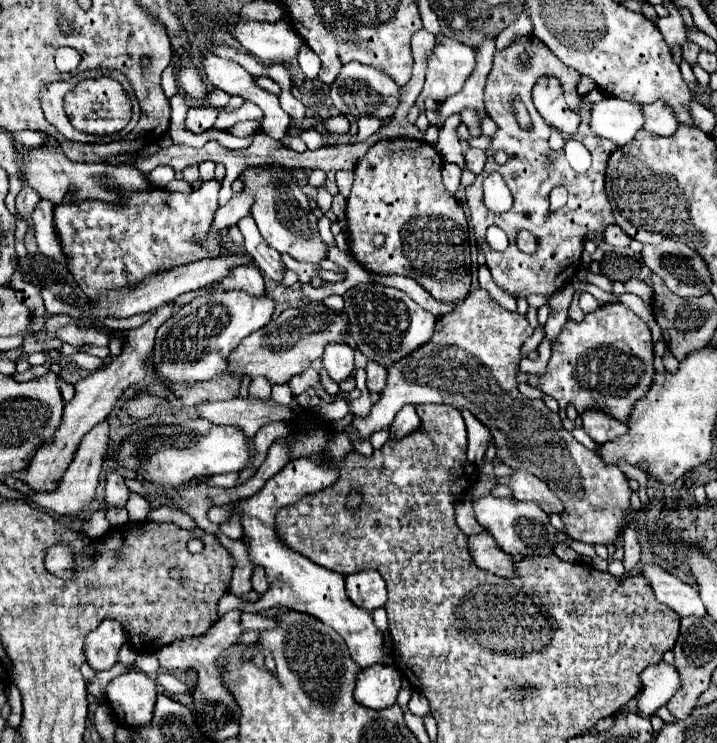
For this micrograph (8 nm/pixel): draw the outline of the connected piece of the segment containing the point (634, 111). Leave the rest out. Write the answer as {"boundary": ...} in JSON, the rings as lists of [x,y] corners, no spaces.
{"boundary":[[[605,98],[595,102],[591,108],[589,130],[599,136],[615,142],[617,146],[627,144],[643,124],[639,104],[631,104],[619,98]]]}

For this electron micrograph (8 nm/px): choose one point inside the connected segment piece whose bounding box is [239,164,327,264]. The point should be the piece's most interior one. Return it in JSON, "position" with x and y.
{"position":[281,210]}

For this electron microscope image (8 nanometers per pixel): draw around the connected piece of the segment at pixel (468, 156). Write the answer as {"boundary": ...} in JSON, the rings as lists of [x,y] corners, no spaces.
{"boundary":[[[469,148],[465,152],[465,164],[467,168],[473,172],[473,174],[481,174],[483,168],[485,168],[485,162],[487,162],[487,154],[483,150],[477,150],[477,148]]]}

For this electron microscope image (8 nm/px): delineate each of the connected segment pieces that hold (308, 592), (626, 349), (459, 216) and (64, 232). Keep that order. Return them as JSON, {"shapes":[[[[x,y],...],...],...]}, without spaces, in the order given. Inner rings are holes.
{"shapes":[[[[333,432],[329,438],[329,452],[325,456],[325,460],[329,460],[329,464],[323,458],[313,460],[307,456],[291,460],[281,472],[277,472],[277,476],[273,476],[273,480],[269,480],[261,488],[261,492],[235,504],[241,508],[241,526],[245,530],[245,536],[249,538],[249,556],[255,564],[265,568],[267,578],[269,578],[269,590],[265,596],[261,596],[253,604],[243,602],[235,596],[223,596],[217,604],[217,614],[223,616],[233,608],[241,608],[243,612],[257,612],[257,610],[273,608],[273,606],[287,606],[297,612],[309,612],[311,616],[317,616],[321,622],[329,624],[335,632],[339,632],[349,646],[351,658],[361,668],[367,668],[371,664],[383,664],[385,660],[389,660],[389,656],[383,648],[383,634],[375,626],[373,614],[349,600],[349,596],[345,592],[345,578],[339,572],[321,568],[319,564],[313,564],[309,558],[301,556],[299,552],[285,548],[279,542],[277,534],[275,534],[275,526],[273,526],[273,516],[281,506],[293,504],[293,502],[301,500],[305,494],[313,494],[313,492],[325,490],[331,484],[335,484],[337,476],[339,476],[339,466],[345,460],[345,456],[351,452],[355,452],[355,446],[349,440],[347,432]]],[[[603,304],[595,312],[585,314],[581,322],[567,320],[561,334],[553,342],[553,354],[547,362],[545,374],[527,374],[527,384],[531,388],[541,390],[543,394],[555,398],[559,408],[565,410],[567,406],[575,406],[579,414],[587,410],[601,410],[615,420],[627,424],[629,414],[633,412],[633,404],[645,396],[653,384],[653,340],[647,324],[623,304]]],[[[397,138],[397,140],[379,140],[375,142],[373,146],[369,146],[367,154],[363,158],[357,160],[355,164],[355,182],[353,182],[353,190],[347,198],[347,220],[349,220],[349,246],[351,246],[351,252],[355,254],[357,262],[367,270],[367,272],[377,272],[377,274],[405,274],[405,276],[411,276],[415,278],[435,300],[439,302],[445,302],[445,304],[453,304],[453,306],[459,306],[465,296],[469,294],[469,286],[471,286],[471,256],[469,256],[469,228],[467,228],[467,218],[465,218],[465,212],[461,208],[461,204],[445,190],[443,186],[443,180],[441,180],[441,168],[443,168],[443,158],[441,154],[427,142],[423,140],[409,140],[409,138]],[[377,232],[383,232],[385,234],[385,244],[381,248],[375,248],[373,246],[373,236]]],[[[207,180],[201,188],[195,188],[189,194],[167,192],[161,188],[151,188],[145,200],[133,200],[129,208],[113,208],[113,204],[101,204],[99,200],[93,204],[59,204],[55,206],[55,228],[63,242],[65,256],[69,260],[69,272],[73,272],[77,284],[87,296],[97,296],[105,284],[133,284],[133,280],[141,280],[141,276],[149,276],[157,270],[169,270],[181,264],[189,264],[201,258],[219,256],[219,242],[205,240],[205,232],[209,232],[209,224],[213,220],[213,212],[217,210],[217,192],[221,184],[219,180]]]]}

